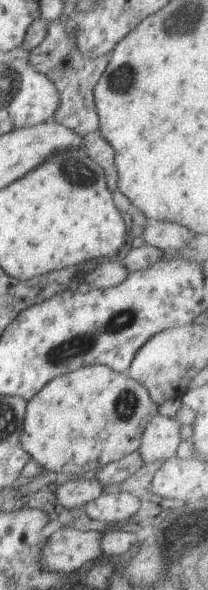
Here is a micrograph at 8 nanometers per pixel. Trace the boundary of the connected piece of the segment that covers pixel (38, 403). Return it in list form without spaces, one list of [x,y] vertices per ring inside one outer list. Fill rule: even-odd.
[[[105,365],[84,366],[53,378],[27,401],[20,445],[35,462],[51,473],[62,473],[65,478],[89,476],[140,448],[143,428],[158,414],[157,407],[147,388],[127,372],[119,372]]]

